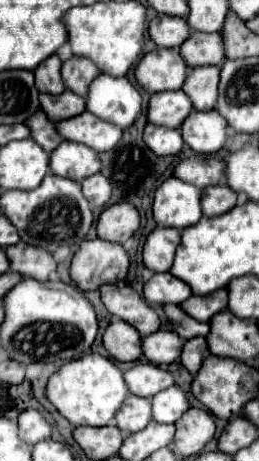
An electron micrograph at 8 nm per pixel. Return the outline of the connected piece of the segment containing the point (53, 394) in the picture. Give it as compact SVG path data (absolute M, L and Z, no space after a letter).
M89 353L89 355L83 355L81 359L65 363L57 373L51 375L47 383L47 399L75 427L111 425L127 395L129 395L129 387L123 379L123 371L111 359L99 353Z

